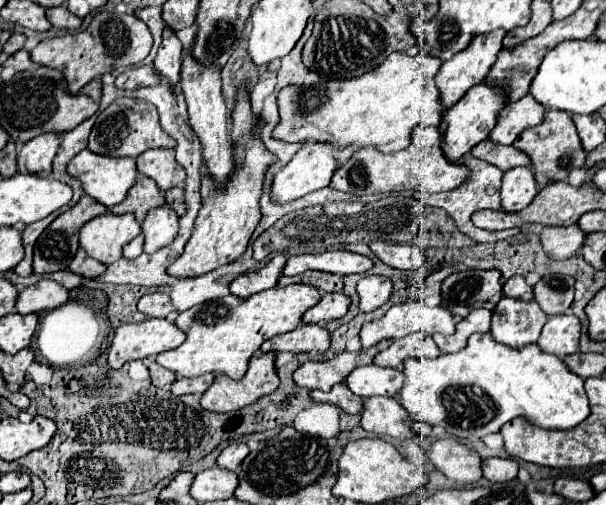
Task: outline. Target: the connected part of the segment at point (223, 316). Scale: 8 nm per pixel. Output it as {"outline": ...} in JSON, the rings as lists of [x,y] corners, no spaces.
{"outline":[[[299,283],[299,285],[289,285],[289,287],[273,287],[269,291],[261,291],[257,295],[251,295],[249,299],[239,299],[229,293],[225,297],[195,305],[183,313],[179,313],[179,317],[175,319],[175,325],[179,325],[179,329],[187,333],[185,343],[179,345],[177,349],[167,351],[167,353],[159,353],[157,363],[165,369],[175,371],[177,375],[183,375],[183,377],[197,377],[203,373],[225,373],[231,379],[241,379],[247,371],[251,355],[261,347],[261,343],[279,335],[279,333],[287,333],[287,331],[295,329],[301,323],[303,313],[307,309],[311,309],[319,299],[321,299],[321,293],[313,285]]]}

